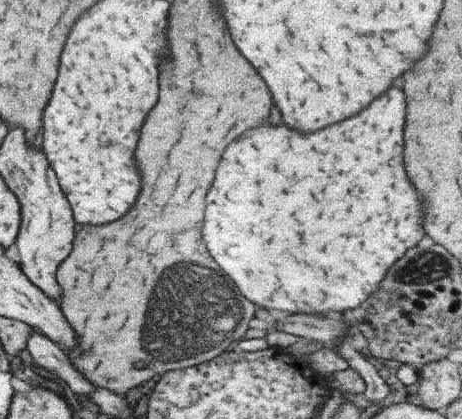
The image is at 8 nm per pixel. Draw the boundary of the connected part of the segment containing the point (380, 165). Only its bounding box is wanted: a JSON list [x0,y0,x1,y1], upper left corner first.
[202,87,424,316]

